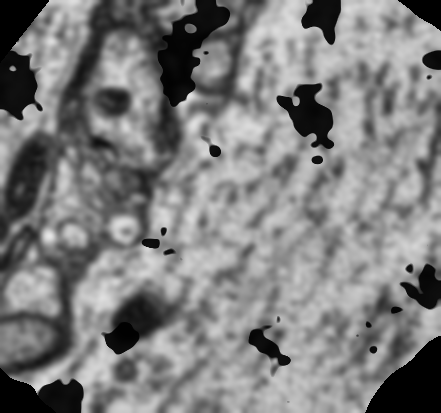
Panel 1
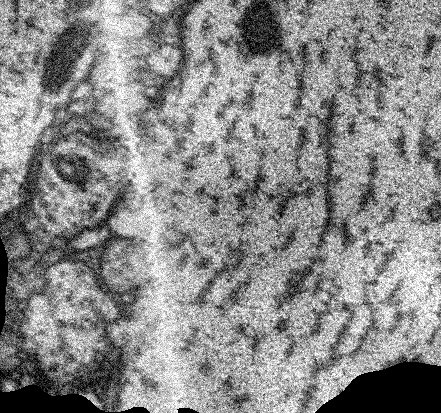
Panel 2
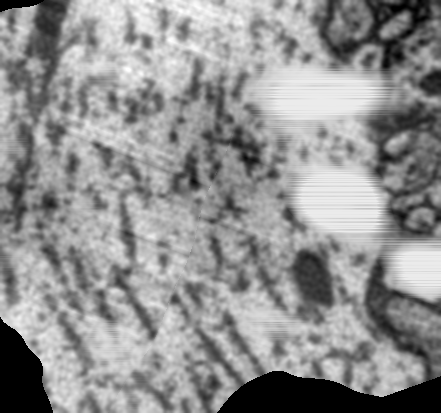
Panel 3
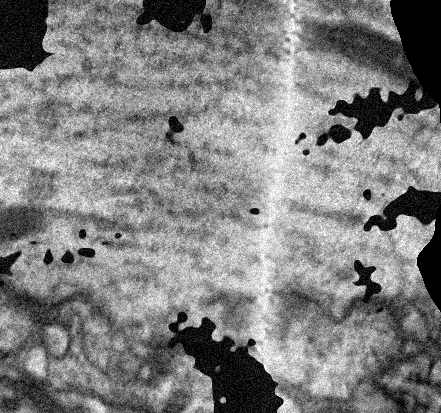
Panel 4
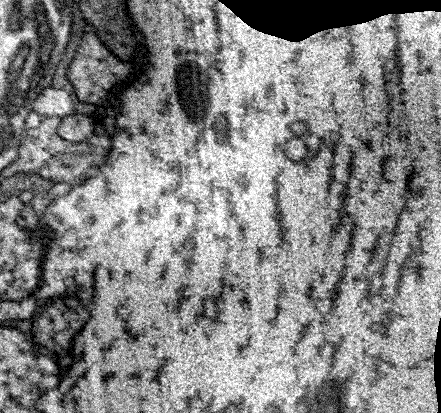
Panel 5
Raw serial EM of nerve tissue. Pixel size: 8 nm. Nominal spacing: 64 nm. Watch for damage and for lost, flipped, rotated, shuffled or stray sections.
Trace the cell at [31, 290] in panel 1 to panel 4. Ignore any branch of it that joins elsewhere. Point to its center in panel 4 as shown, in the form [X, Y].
[3, 325]

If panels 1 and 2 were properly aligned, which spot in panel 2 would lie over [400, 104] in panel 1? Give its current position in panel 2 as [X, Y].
[287, 339]

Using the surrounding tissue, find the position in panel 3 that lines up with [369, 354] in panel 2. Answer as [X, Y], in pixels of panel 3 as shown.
[55, 45]

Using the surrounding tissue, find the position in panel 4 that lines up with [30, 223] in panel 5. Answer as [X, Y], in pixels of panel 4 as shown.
[155, 370]

